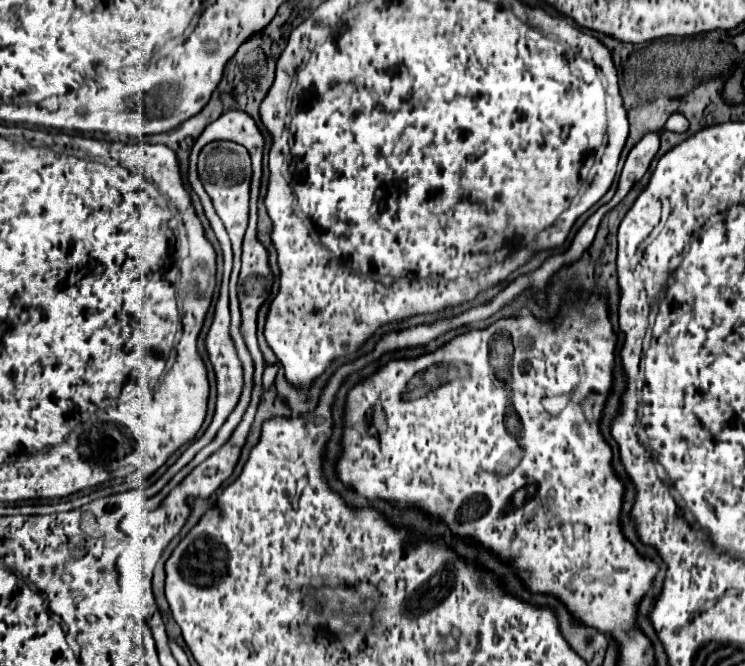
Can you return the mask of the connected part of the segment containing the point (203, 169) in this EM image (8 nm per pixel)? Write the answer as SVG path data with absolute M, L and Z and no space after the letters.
M210 142L202 148L198 158L198 174L204 182L206 192L210 194L218 216L222 218L230 240L232 250L242 252L242 238L248 226L248 202L250 202L250 180L252 180L252 162L244 146L236 142Z

